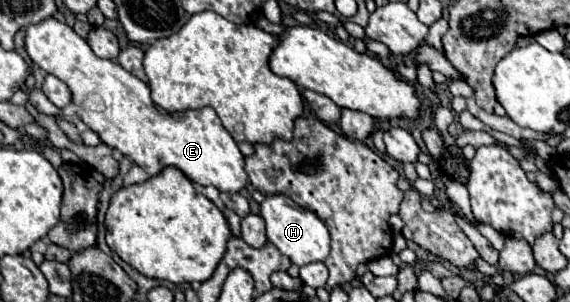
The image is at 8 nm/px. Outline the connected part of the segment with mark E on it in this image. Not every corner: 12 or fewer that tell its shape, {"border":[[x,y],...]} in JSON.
{"border":[[50,17],[34,65],[148,175],[238,193],[244,155],[212,107],[164,113],[150,87]]}

